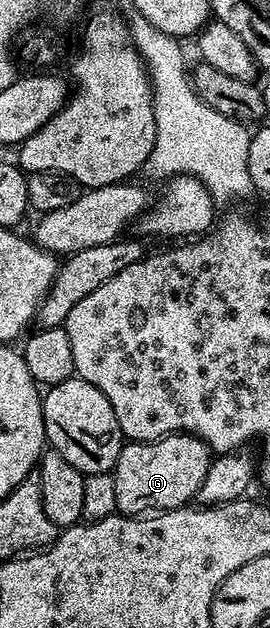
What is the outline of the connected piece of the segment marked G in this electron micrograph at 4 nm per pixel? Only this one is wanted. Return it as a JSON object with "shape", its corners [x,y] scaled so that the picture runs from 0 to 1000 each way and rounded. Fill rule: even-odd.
{"shape":[[[619,691],[563,704],[459,702],[419,750],[419,771],[433,775],[430,814],[474,822],[544,822],[563,815],[656,812],[667,806],[696,804],[733,788],[744,764],[759,764],[759,752],[785,728],[785,718],[770,717],[767,705],[748,704],[741,697],[719,697],[707,691]]]}

